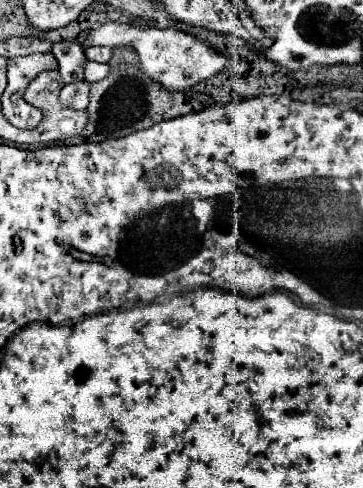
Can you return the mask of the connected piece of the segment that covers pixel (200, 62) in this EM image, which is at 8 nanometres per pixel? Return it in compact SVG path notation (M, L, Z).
M106 22L90 32L90 36L82 42L82 48L88 46L118 46L130 44L140 56L140 68L150 78L210 78L228 66L230 58L208 46L204 40L186 34L176 28L138 28L122 22Z

